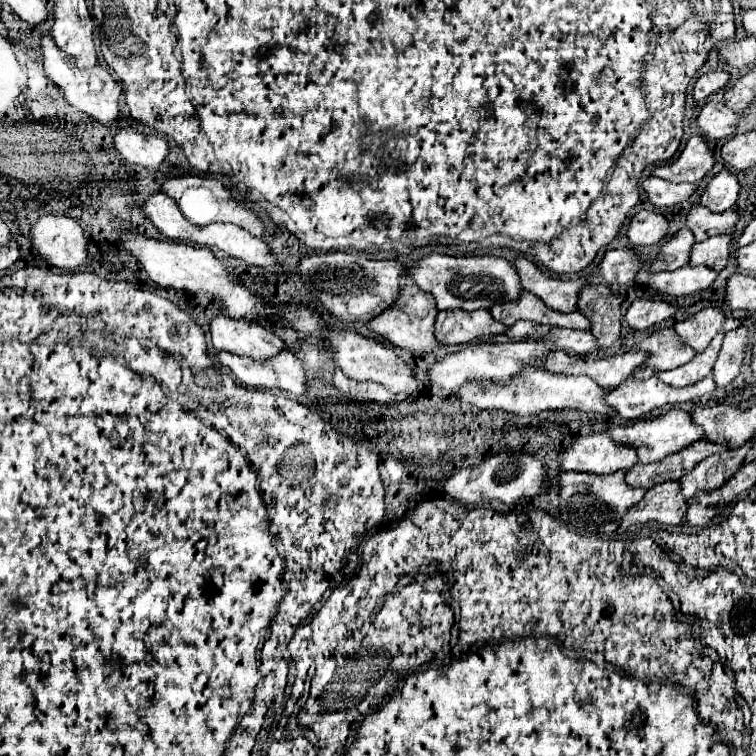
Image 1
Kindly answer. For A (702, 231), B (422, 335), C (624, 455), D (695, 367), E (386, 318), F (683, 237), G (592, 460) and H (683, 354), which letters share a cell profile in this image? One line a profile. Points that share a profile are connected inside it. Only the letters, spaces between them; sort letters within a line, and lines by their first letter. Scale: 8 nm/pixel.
A
B E
C G
D
F
H

